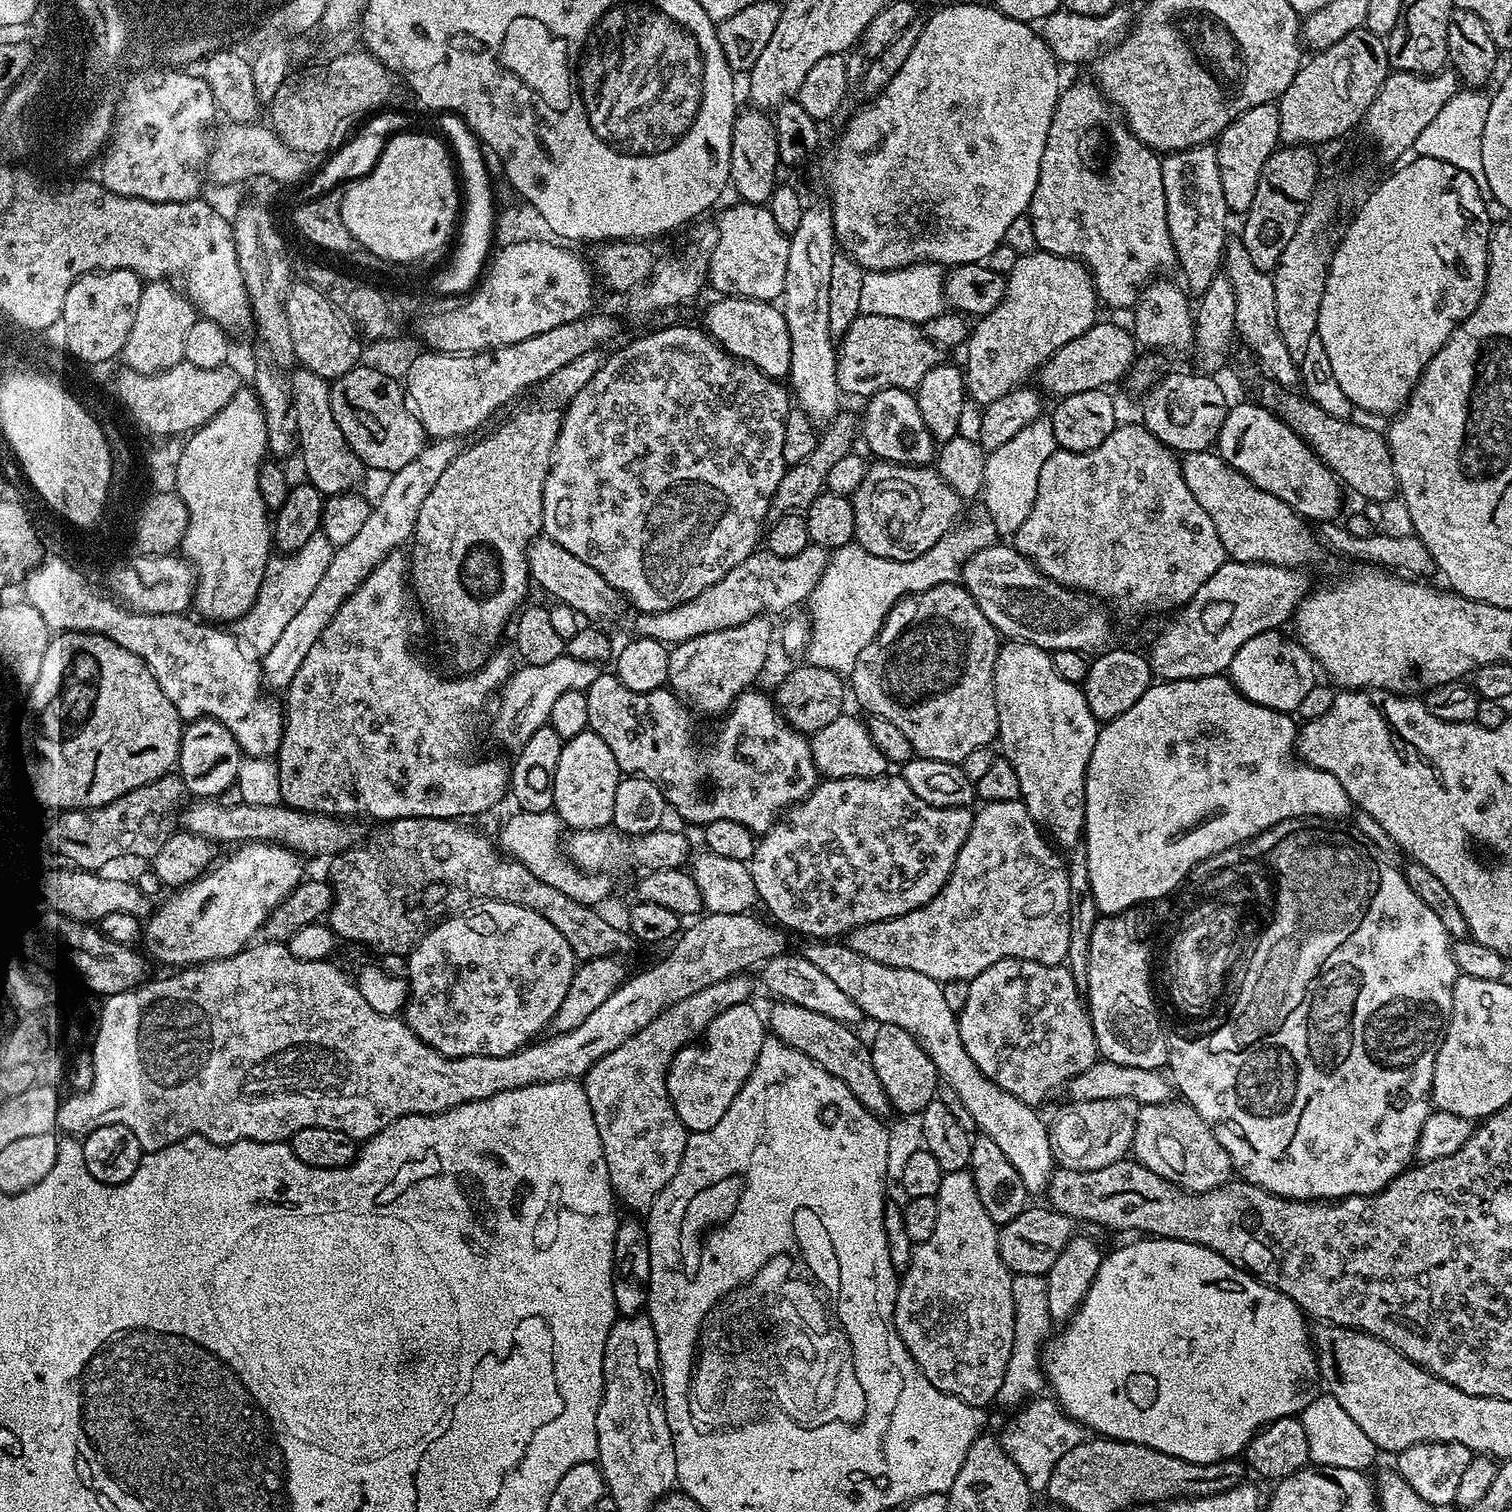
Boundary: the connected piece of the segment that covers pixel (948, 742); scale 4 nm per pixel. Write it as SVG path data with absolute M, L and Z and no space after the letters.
M959 583L939 584L925 592L917 592L905 599L898 601L884 621L884 627L880 629L875 640L869 642L858 654L854 662L854 670L850 673L850 692L856 695L856 700L872 716L880 716L887 722L892 722L898 729L906 734L913 753L925 760L941 760L947 764L960 764L966 758L966 754L974 754L974 750L989 747L997 739L1000 723L998 722L998 710L994 698L994 678L992 677L992 663L1000 652L1002 637L996 628L982 614L982 610L976 605L976 600L968 593L966 587Z

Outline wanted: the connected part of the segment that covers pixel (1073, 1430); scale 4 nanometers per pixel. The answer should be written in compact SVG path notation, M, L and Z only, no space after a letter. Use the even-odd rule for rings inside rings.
M1036 1398L1027 1406L1021 1407L1013 1415L1017 1416L998 1432L999 1442L1006 1450L1010 1462L1018 1466L1018 1470L1028 1479L1029 1485L1036 1490L1047 1489L1050 1474L1054 1466L1058 1466L1058 1458L1062 1458L1066 1450L1074 1450L1074 1446L1084 1443L1086 1439L1085 1429L1064 1415L1053 1399L1047 1399Z

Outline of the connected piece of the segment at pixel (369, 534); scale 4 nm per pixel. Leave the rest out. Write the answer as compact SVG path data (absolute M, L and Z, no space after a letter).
M433 439L425 443L424 448L414 459L402 470L391 473L388 485L384 488L384 493L380 496L380 501L374 504L369 511L366 522L362 522L362 530L350 538L350 542L339 545L333 551L329 568L318 582L316 592L320 595L320 601L328 600L334 605L341 605L347 600L349 594L353 592L360 583L376 569L384 557L397 551L401 547L400 543L404 539L407 541L413 535L416 527L416 515L430 490L442 478L442 472L446 466L450 466L452 459L462 451L462 444L459 439L450 440Z

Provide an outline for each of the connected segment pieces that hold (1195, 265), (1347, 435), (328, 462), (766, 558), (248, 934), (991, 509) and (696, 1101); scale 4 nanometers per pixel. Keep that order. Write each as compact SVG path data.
M1201 146L1170 152L1161 159L1160 165L1168 203L1168 229L1172 245L1176 248L1176 259L1179 267L1184 267L1189 290L1203 294L1221 271L1229 235L1230 209L1226 194L1222 192L1222 174L1216 150L1212 146Z
M1272 383L1272 396L1262 401L1263 407L1273 412L1295 436L1299 436L1322 461L1341 485L1353 488L1364 500L1386 501L1397 495L1396 471L1392 469L1392 455L1387 439L1372 428L1352 424L1351 419L1334 418L1314 402Z
M299 371L290 379L290 395L292 413L296 419L298 457L304 463L304 472L308 475L307 483L325 497L351 492L363 478L364 472L366 473L366 466L358 458L358 454L354 454L342 430L338 430L338 422L334 422L334 414L330 410L329 381L310 371Z
M813 544L808 545L806 550L800 554L792 556L778 556L767 550L757 550L731 568L714 586L708 586L706 590L688 599L686 603L678 607L667 608L665 611L643 613L640 616L637 631L641 635L652 637L669 646L675 646L704 633L733 628L754 616L771 613L770 610L780 612L792 604L803 603L811 595L814 586L820 581L827 561L827 551Z
M244 842L233 856L228 856L220 865L204 872L199 879L173 891L173 896L157 910L152 921L146 924L148 948L156 956L169 960L176 966L209 964L211 960L226 960L245 951L253 943L256 931L268 923L270 913L295 892L305 879L301 853L293 851L280 842Z
M1041 418L1020 429L1006 443L995 445L987 453L982 487L982 501L984 500L985 508L983 511L996 527L997 537L1015 537L1022 522L1026 522L1026 514L1030 514L1030 506L1034 504L1036 497L1038 474L1041 473L1046 458L1050 458L1055 451L1057 451L1056 439L1050 431L1049 421Z
M751 1003L739 1004L719 1012L710 1022L702 1039L683 1048L672 1060L672 1067L668 1069L668 1097L672 1099L674 1110L689 1133L710 1130L710 1126L717 1124L722 1119L722 1114L730 1110L730 1102L734 1102L738 1090L751 1074L754 1062L766 1043L765 1017L759 1016L752 1007Z

